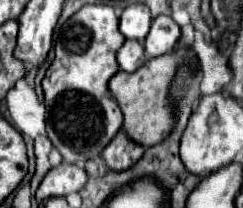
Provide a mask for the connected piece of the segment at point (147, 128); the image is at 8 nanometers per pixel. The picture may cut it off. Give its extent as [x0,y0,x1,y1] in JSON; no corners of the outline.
[108,49,190,147]

